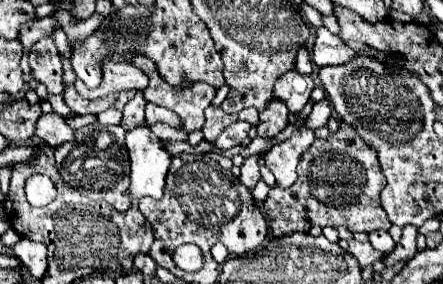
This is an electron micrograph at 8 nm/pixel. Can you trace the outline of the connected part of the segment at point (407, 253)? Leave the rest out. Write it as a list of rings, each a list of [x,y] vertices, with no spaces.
[[[406,226],[404,234],[402,234],[400,242],[396,244],[394,252],[384,260],[386,266],[394,266],[398,260],[410,260],[416,254],[416,234],[418,230],[414,226]]]

